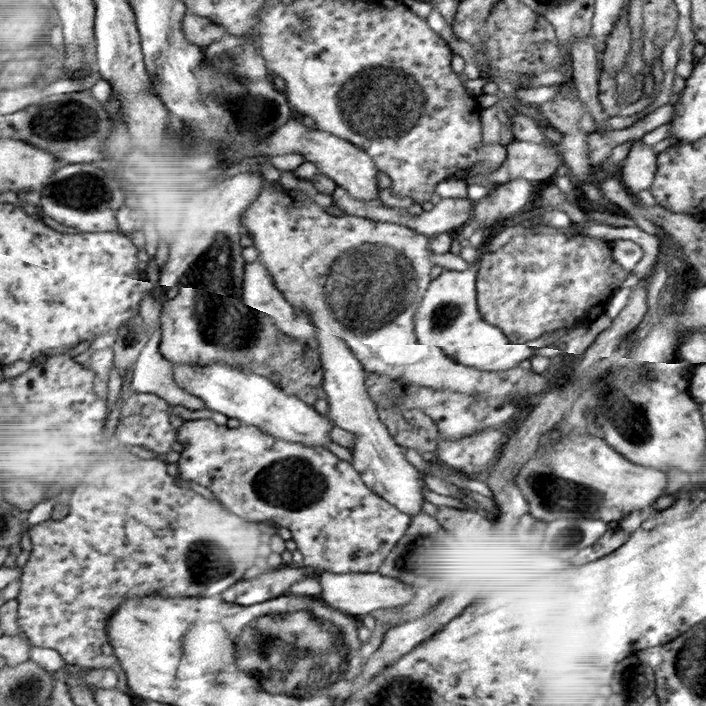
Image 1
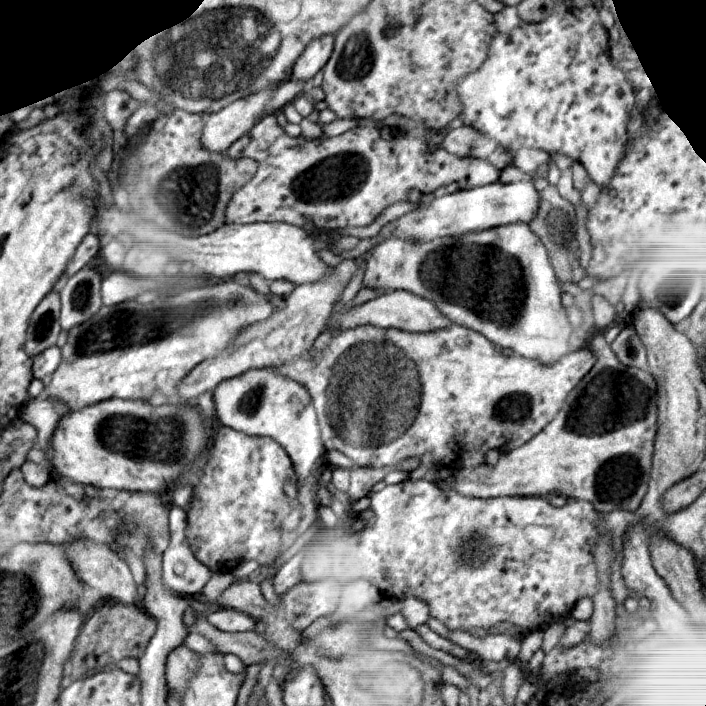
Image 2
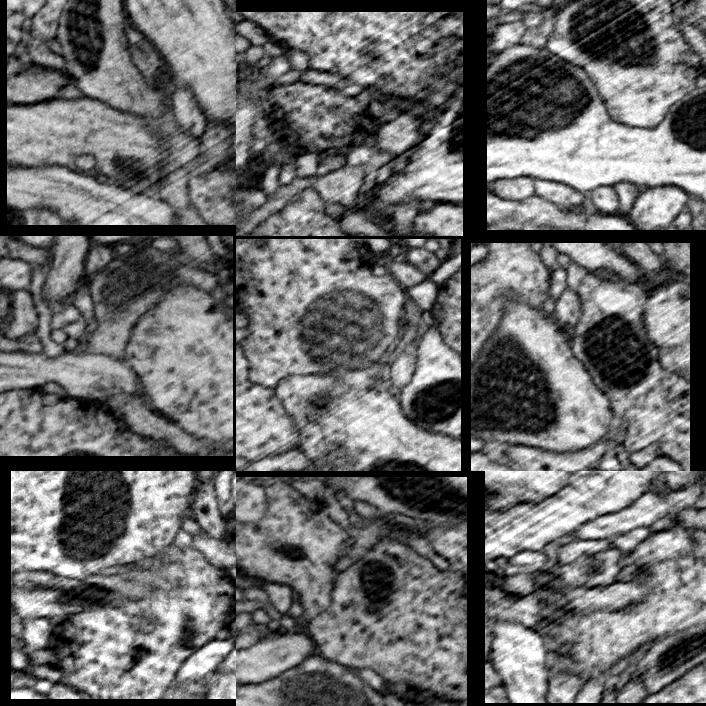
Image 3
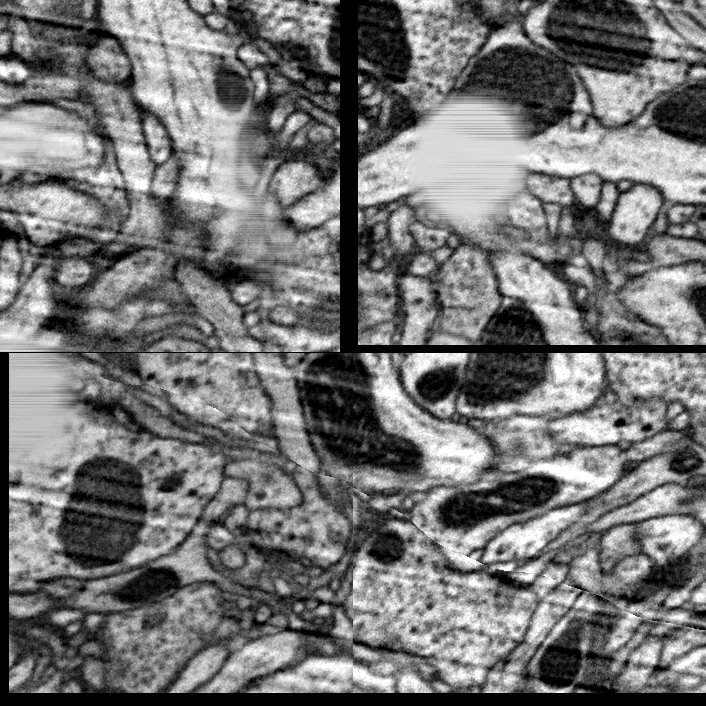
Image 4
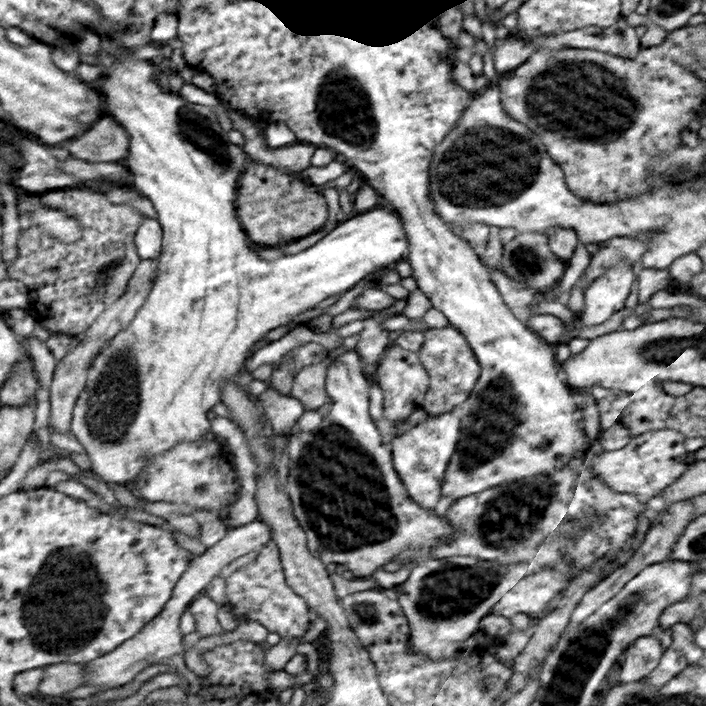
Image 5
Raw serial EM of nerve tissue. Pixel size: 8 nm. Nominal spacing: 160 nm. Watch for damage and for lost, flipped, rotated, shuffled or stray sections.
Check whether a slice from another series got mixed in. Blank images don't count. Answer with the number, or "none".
none

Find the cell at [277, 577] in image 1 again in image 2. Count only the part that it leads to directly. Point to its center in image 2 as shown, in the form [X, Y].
[308, 64]

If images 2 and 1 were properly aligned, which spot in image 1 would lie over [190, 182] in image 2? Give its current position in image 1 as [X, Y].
[413, 568]

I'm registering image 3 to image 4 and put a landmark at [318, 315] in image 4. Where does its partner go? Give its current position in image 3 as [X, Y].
[332, 324]

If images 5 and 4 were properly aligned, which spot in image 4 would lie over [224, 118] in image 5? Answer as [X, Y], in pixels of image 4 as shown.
[238, 44]

